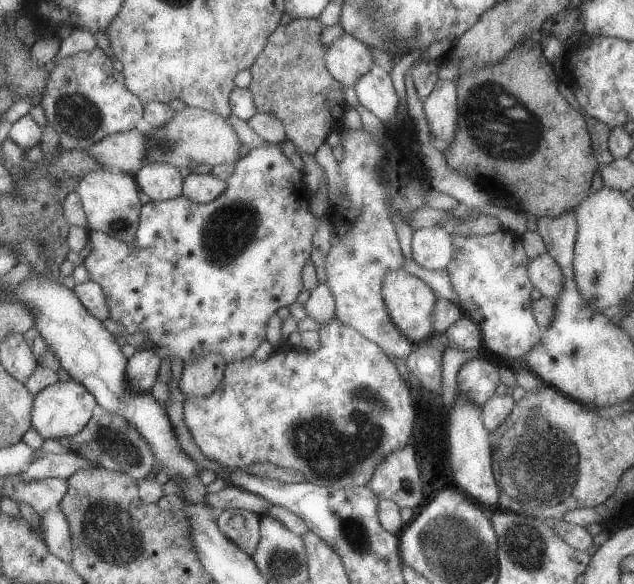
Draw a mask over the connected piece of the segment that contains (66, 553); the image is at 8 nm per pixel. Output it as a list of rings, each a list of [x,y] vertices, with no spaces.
[[[59,506],[49,508],[45,514],[42,514],[40,526],[49,553],[70,564],[72,558],[70,525]]]

